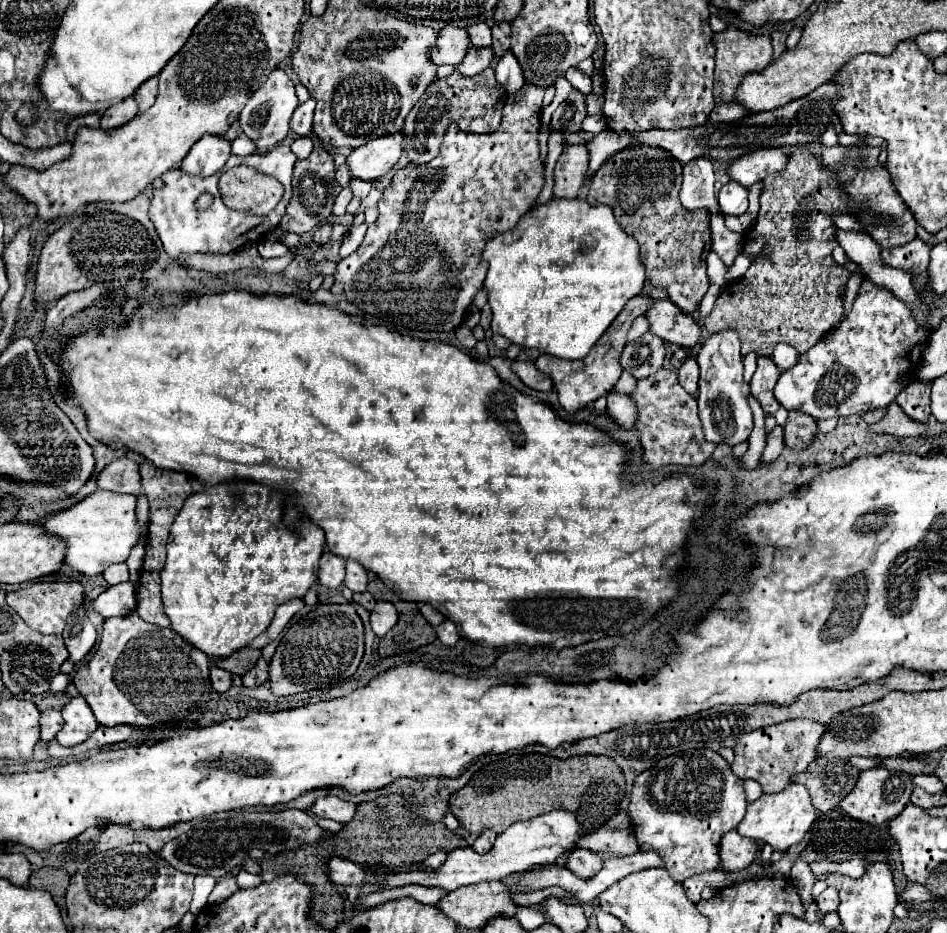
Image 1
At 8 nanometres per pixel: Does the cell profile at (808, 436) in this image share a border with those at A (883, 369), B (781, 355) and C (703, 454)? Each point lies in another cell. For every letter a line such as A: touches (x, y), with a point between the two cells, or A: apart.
A: touches (804, 413)
B: apart
C: apart

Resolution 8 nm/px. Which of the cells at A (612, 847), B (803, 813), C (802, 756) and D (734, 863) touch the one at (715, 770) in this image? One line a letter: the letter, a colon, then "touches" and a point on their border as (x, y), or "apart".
A: touches (636, 839)
B: touches (744, 816)
C: touches (734, 773)
D: touches (719, 848)

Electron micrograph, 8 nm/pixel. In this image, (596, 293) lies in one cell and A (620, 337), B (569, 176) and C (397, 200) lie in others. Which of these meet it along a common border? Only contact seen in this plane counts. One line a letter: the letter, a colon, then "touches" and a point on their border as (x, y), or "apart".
A: touches (596, 340)
B: touches (567, 198)
C: touches (494, 236)

